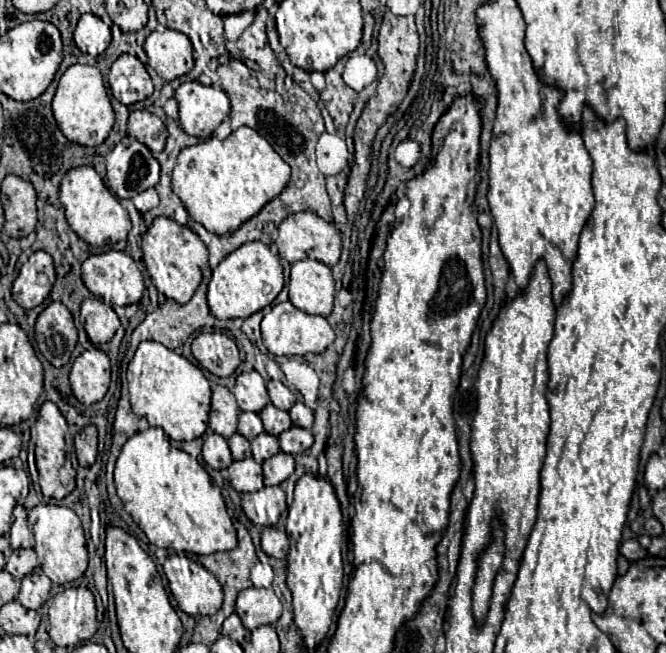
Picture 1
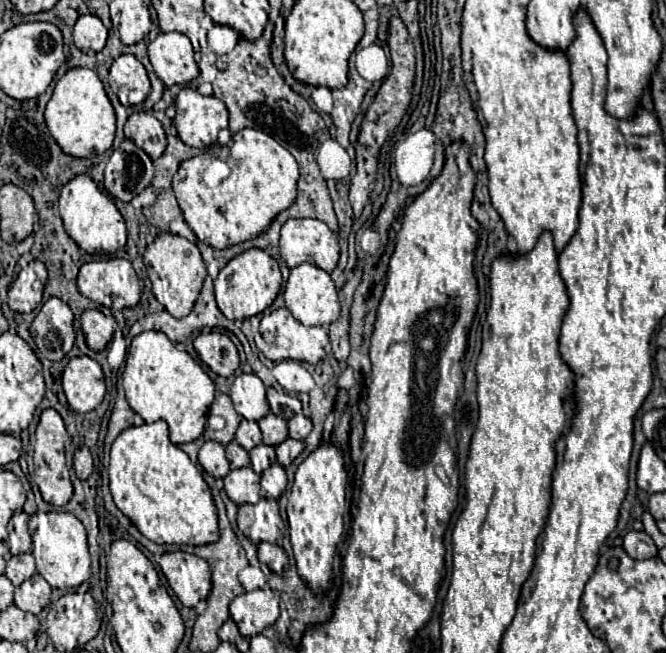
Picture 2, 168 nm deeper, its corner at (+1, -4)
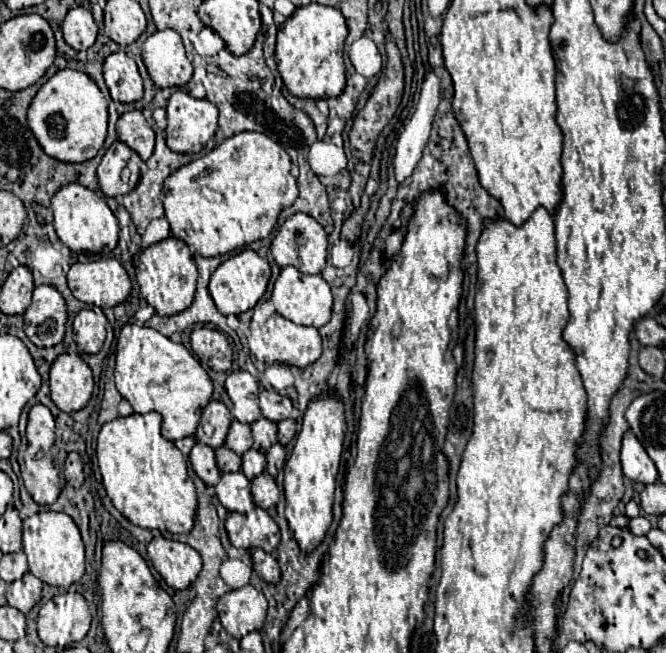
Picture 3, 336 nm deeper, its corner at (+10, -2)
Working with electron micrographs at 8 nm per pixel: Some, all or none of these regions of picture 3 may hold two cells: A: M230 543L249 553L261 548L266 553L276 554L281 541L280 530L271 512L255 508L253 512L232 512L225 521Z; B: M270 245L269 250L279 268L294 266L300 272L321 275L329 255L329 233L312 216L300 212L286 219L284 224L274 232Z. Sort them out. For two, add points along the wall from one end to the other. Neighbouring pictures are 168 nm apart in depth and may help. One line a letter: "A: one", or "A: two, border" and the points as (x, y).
A: one
B: one

